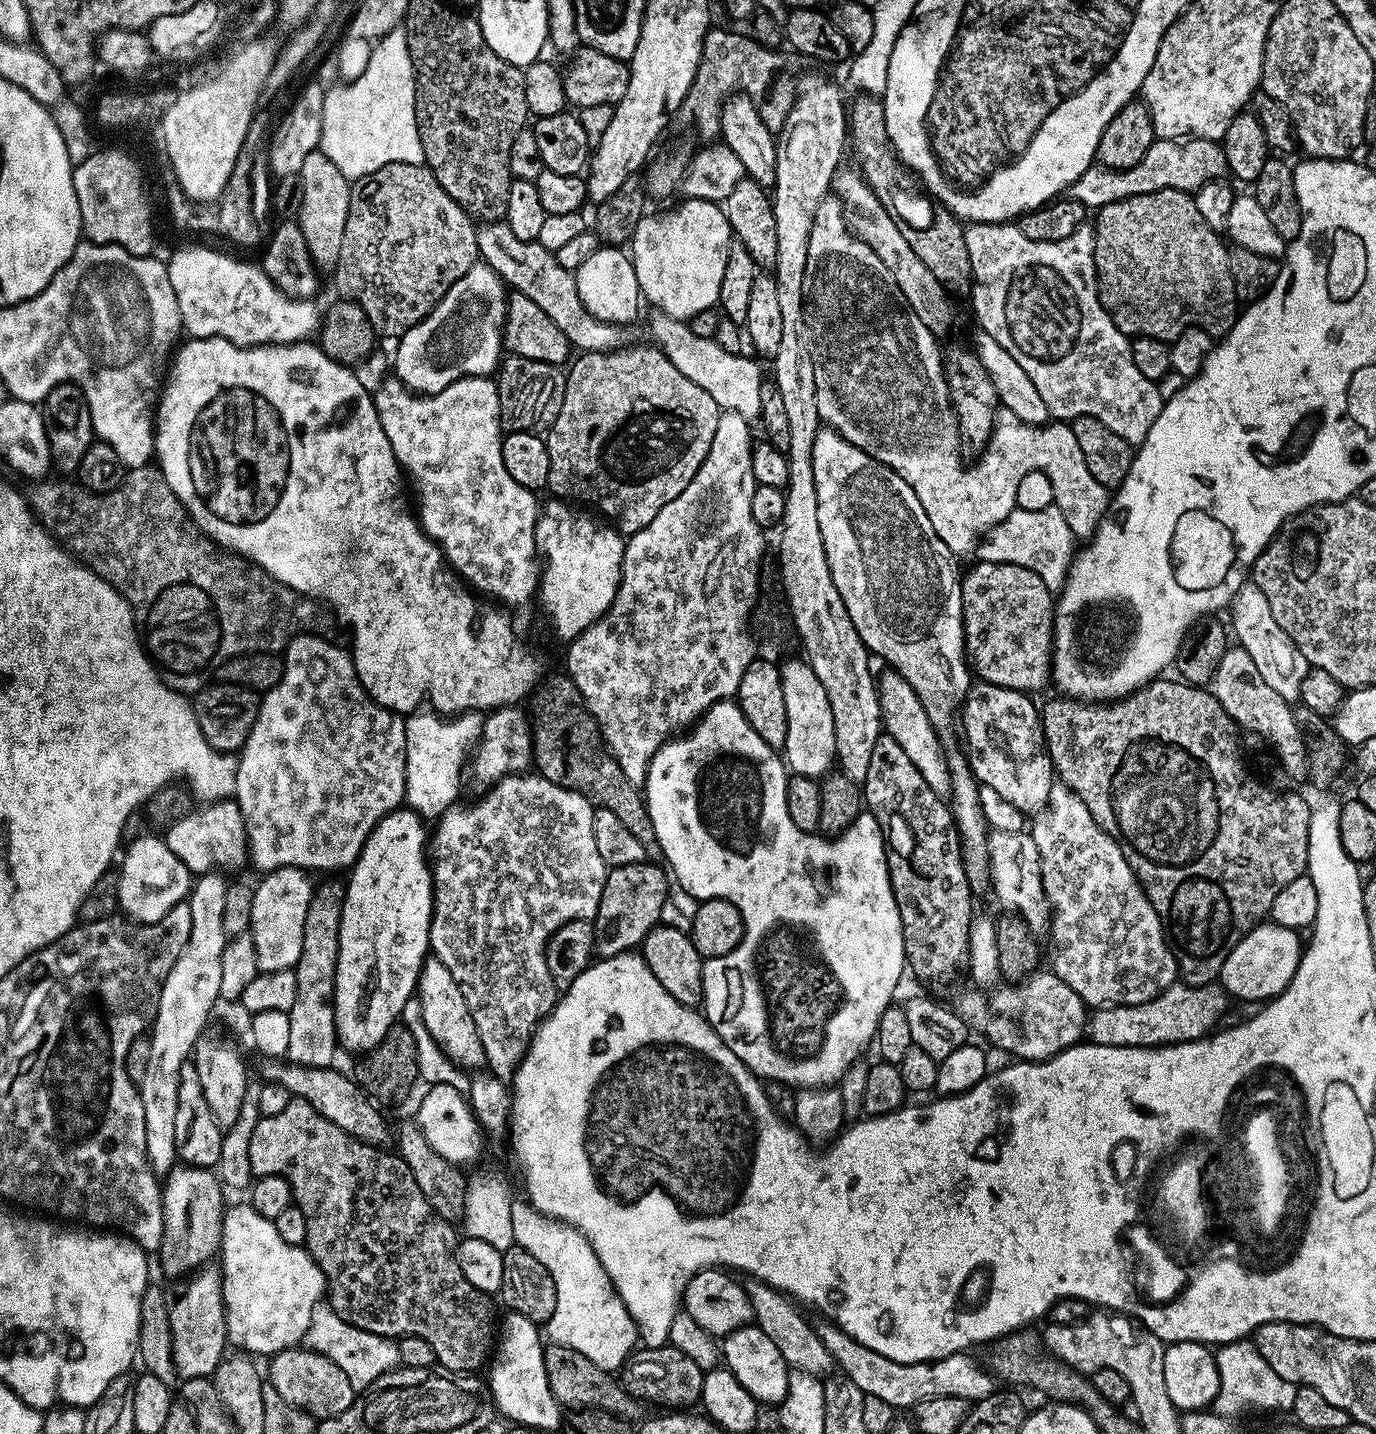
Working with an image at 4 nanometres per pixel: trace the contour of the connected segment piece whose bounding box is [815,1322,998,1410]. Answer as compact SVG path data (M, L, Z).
M817 1323L815 1329L818 1338L822 1338L826 1350L830 1350L833 1363L843 1372L843 1375L850 1377L854 1386L858 1386L858 1390L862 1390L865 1396L882 1398L882 1402L886 1402L894 1409L912 1410L918 1402L926 1398L943 1396L975 1402L997 1391L997 1377L985 1365L984 1369L968 1352L959 1352L941 1360L929 1360L927 1364L894 1362L894 1358L886 1358L870 1350L870 1346L862 1346L862 1342L850 1338L850 1334L842 1331L839 1324L824 1323L828 1324Z

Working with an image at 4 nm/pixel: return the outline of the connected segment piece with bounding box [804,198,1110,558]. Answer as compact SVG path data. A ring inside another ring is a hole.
M827 198L818 206L817 213L814 214L813 226L810 229L809 250L806 255L806 272L804 284L804 333L808 338L811 361L814 362L814 386L817 388L817 406L821 421L827 427L832 428L840 436L846 438L858 450L870 454L878 462L882 462L894 474L898 474L905 482L912 487L914 494L918 494L918 502L922 502L922 510L926 510L926 518L930 518L930 526L934 526L934 534L946 542L946 546L957 557L963 558L967 552L975 553L978 548L978 541L987 535L995 524L1000 524L1011 514L1012 509L1016 507L1016 496L1018 492L1018 482L1024 472L1041 472L1050 478L1050 486L1054 486L1053 505L1062 510L1066 518L1066 526L1070 526L1073 537L1077 541L1087 542L1091 540L1092 535L1096 533L1096 528L1101 520L1105 519L1106 513L1110 508L1110 492L1090 474L1090 466L1086 466L1086 458L1082 458L1082 449L1078 447L1078 438L1074 438L1074 430L1064 422L1048 422L1043 426L1038 424L1027 424L1018 415L1012 413L1008 408L1001 407L996 414L996 422L992 425L992 433L988 443L984 445L979 453L980 464L973 468L963 468L956 460L951 460L952 448L948 445L948 424L950 420L950 401L948 398L948 382L944 375L944 358L942 348L936 345L937 337L920 323L914 323L914 317L903 297L902 290L899 289L898 282L892 276L892 272L886 268L882 259L878 258L874 250L862 240L857 240L844 221L843 206L839 199ZM912 412L918 419L924 420L928 428L932 428L932 440L912 440Z

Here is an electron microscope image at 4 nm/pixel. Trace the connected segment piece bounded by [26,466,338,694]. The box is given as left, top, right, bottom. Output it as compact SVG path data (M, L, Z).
M145 466L142 468L131 469L125 475L124 481L112 492L92 492L89 488L80 487L79 483L55 484L52 478L44 478L31 485L32 489L27 489L26 499L32 512L35 514L40 525L55 536L81 564L88 567L91 572L98 574L107 582L112 584L123 594L124 599L132 606L132 617L136 619L136 630L144 645L145 652L148 653L151 661L156 666L156 671L166 684L171 686L176 692L185 694L195 694L205 687L207 672L215 673L220 665L235 656L241 656L247 652L271 652L273 654L283 653L288 643L295 636L311 634L323 636L325 638L335 637L336 624L338 620L335 615L319 599L311 596L303 596L300 592L295 592L292 588L287 588L282 582L278 582L265 568L258 564L253 564L251 560L236 555L231 550L225 550L207 536L197 524L192 521L188 511L182 506L182 502L170 490L166 478L161 474L159 467Z

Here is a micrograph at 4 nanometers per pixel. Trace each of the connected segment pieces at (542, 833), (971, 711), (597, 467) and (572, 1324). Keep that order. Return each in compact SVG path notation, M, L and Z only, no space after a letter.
M513 774L504 776L496 784L487 789L481 800L473 804L456 802L446 809L435 825L436 833L430 836L430 867L432 869L432 921L430 922L430 938L428 946L431 955L440 960L450 974L454 974L454 982L458 982L458 990L462 990L462 998L466 998L466 1006L470 1006L470 1014L474 1018L474 1026L478 1030L478 1038L482 1042L484 1063L487 1071L499 1080L508 1082L516 1074L524 1055L528 1053L528 1045L536 1035L536 1029L556 1007L558 989L550 974L550 966L546 962L544 951L548 949L548 940L562 925L571 920L592 920L596 915L604 883L608 877L609 867L602 862L602 854L598 854L598 845L594 842L594 814L596 808L581 792L564 788L560 784L550 782L539 774Z
M983 682L973 683L964 698L962 711L958 716L959 727L964 727L963 751L968 758L968 765L977 781L986 786L994 786L994 791L1002 794L1006 802L1018 806L1026 814L1039 814L1048 806L1050 790L1054 783L1054 769L1048 750L1044 747L1044 725L1042 712L1031 695L1015 692L1012 688L1003 688Z
M632 342L623 348L616 348L612 351L581 351L571 361L572 369L567 369L566 372L562 410L558 410L558 418L554 418L554 422L546 432L546 443L550 454L547 491L552 492L553 497L563 498L568 502L581 500L584 504L593 504L597 508L597 510L595 509L597 513L605 512L609 516L605 516L609 521L621 520L618 528L624 534L637 532L650 522L654 522L658 510L662 510L662 506L666 506L666 502L674 502L674 498L678 498L678 494L682 494L682 490L686 490L686 486L690 486L690 478L694 478L694 474L698 474L698 470L710 450L710 442L714 442L714 430L718 430L718 418L722 411L718 402L714 402L714 398L710 398L710 394L706 394L706 390L702 390L702 386L690 382L690 378L686 378L686 374L682 374L682 370L678 370L678 366L674 366L674 362L670 362L670 358L666 358L666 354L660 351L659 347L649 344L633 344Z
M513 1199L512 1217L515 1247L534 1254L554 1278L556 1305L546 1325L547 1339L553 1344L578 1350L578 1354L586 1354L590 1362L615 1373L637 1347L638 1333L635 1320L626 1310L622 1298L616 1295L612 1279L606 1274L598 1254L594 1254L590 1242L578 1228L541 1215L527 1199Z

